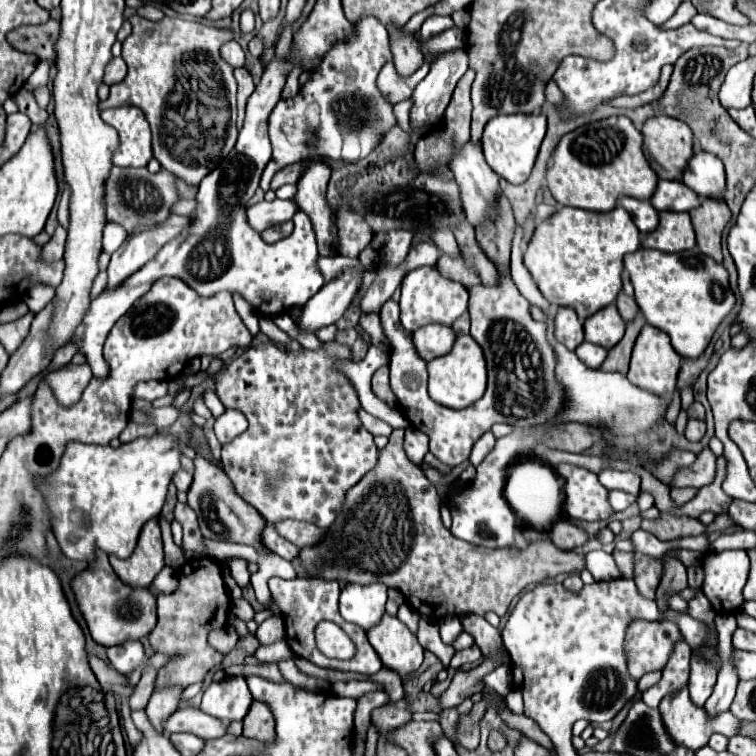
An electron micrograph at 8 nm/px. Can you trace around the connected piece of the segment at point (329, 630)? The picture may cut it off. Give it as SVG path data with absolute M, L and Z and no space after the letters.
M321 621L315 629L317 647L333 659L349 659L355 653L351 639L343 633L343 629L331 621Z

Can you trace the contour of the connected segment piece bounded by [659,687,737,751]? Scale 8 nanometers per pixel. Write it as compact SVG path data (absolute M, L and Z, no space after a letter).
M687 687L675 695L667 695L667 699L659 703L659 711L673 741L693 751L707 745L713 733L723 733L727 737L737 733L737 719L729 711L723 711L723 715L715 715L715 719L711 719L703 707L691 703Z

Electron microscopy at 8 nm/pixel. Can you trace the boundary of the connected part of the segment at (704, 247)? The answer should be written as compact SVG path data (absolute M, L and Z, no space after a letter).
M703 199L701 205L697 209L693 209L689 215L691 215L693 227L695 227L697 247L705 255L709 255L721 263L723 261L721 235L731 219L731 211L729 211L727 203L717 201L717 199Z

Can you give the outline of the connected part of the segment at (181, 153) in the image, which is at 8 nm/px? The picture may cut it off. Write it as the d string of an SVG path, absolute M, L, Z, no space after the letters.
M133 15L129 17L129 23L133 25L133 33L123 41L123 59L129 67L129 73L121 83L111 85L111 95L99 103L99 109L103 111L123 105L139 107L151 125L153 155L161 167L191 185L199 185L199 181L229 155L237 141L237 81L233 77L233 67L219 55L221 45L233 41L235 35L231 29L207 27L203 23L185 21L179 17L149 21Z

